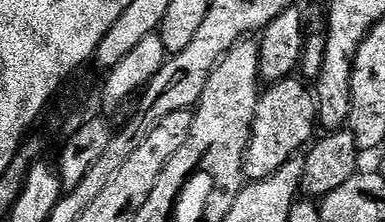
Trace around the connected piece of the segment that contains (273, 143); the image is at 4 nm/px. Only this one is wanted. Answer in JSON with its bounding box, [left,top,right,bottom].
[245,77,318,180]

